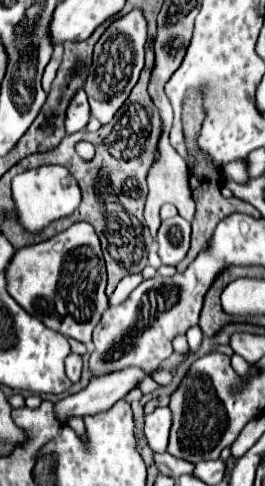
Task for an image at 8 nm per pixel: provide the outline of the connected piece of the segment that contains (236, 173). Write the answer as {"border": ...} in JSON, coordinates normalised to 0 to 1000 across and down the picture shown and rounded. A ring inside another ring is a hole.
{"border":[[[909,327],[909,331],[872,331],[872,335],[849,340],[842,350],[860,360],[872,360],[879,370],[902,372],[902,377],[940,372],[940,364],[932,364],[932,356],[925,356],[925,327]]]}

